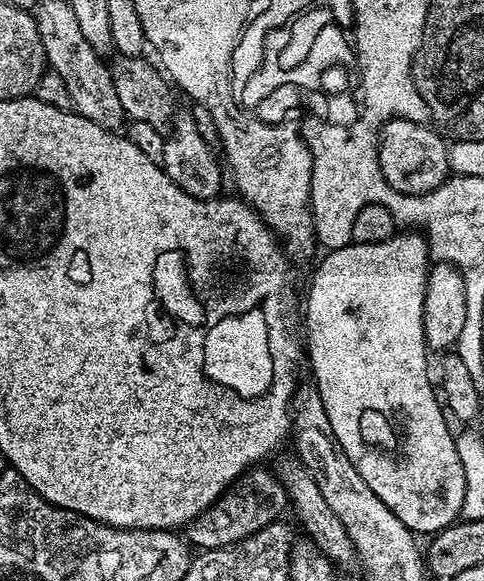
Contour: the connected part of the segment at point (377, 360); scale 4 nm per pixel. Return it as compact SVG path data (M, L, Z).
M398 231L390 239L357 245L355 243L333 249L323 254L320 266L308 285L308 314L303 314L302 325L308 328L308 341L306 337L306 365L312 368L311 380L314 382L318 395L322 395L322 407L326 407L326 419L330 419L330 427L334 427L334 439L346 451L346 459L354 463L358 475L402 519L402 523L413 534L428 533L435 535L441 533L447 525L455 525L461 516L463 496L466 495L466 475L463 474L462 461L455 450L456 439L451 438L446 431L445 420L442 419L442 401L434 388L434 381L428 378L428 356L430 350L424 334L424 300L426 299L426 283L430 268L430 254L428 252L428 239L420 231Z

